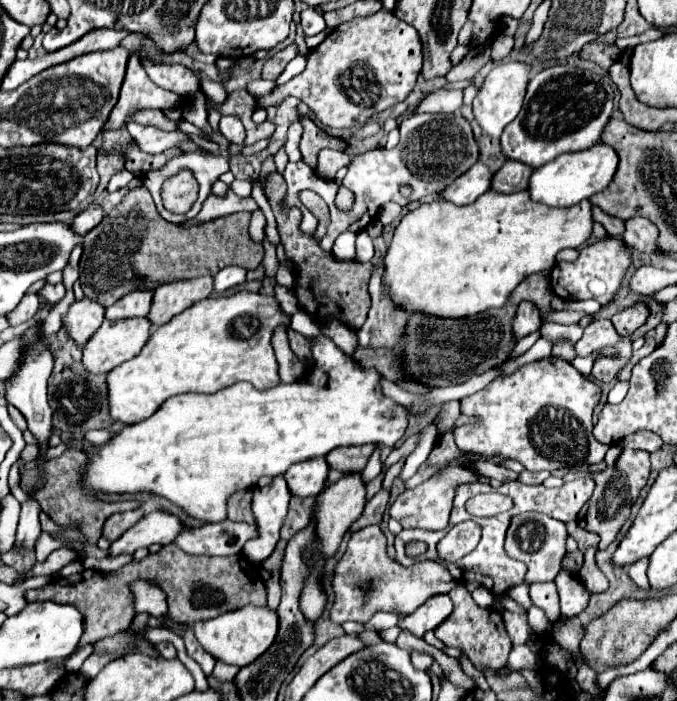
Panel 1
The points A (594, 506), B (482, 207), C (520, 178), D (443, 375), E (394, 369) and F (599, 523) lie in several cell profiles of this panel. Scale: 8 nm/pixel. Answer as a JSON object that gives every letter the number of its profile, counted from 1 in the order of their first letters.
{"A":1,"B":2,"C":3,"D":4,"E":4,"F":1}

